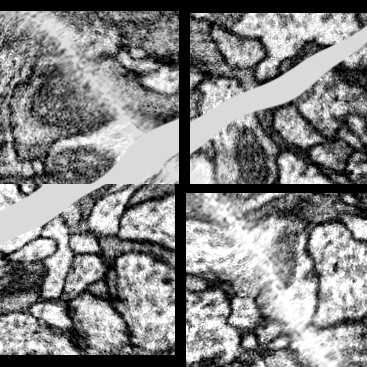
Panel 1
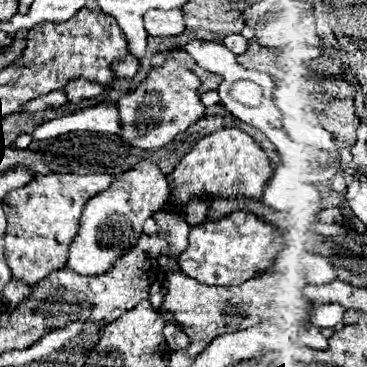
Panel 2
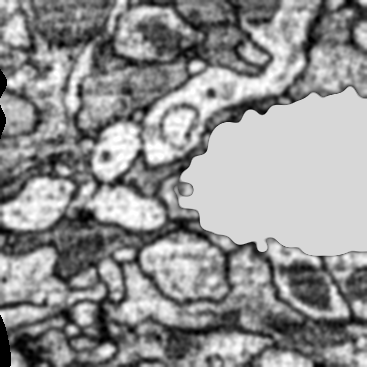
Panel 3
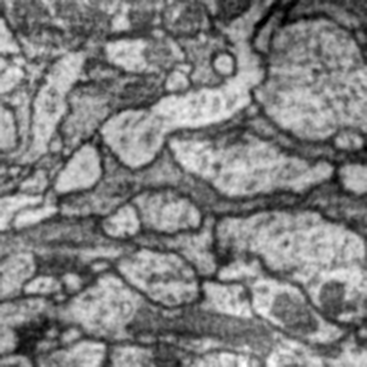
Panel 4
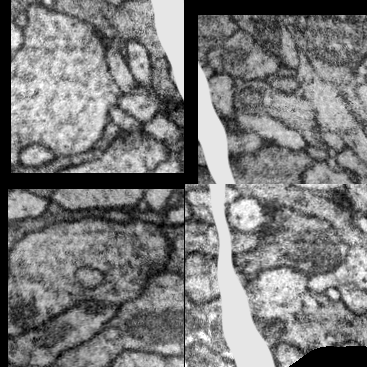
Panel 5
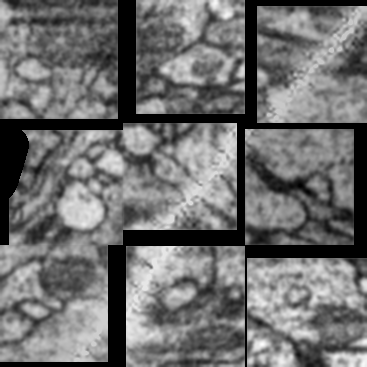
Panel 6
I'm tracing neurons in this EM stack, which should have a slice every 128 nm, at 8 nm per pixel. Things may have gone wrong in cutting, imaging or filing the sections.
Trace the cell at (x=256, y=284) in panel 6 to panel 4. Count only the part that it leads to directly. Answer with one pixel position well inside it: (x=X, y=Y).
(x=332, y=263)

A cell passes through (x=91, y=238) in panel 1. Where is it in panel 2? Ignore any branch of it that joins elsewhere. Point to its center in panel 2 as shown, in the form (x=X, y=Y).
(x=330, y=216)

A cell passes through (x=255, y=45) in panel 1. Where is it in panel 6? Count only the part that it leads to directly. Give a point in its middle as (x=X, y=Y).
(x=191, y=152)

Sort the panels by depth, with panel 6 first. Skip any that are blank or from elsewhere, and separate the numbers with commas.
6, 5, 4, 3, 2, 1

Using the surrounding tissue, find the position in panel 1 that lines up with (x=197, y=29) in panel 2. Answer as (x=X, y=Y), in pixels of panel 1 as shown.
(x=204, y=59)

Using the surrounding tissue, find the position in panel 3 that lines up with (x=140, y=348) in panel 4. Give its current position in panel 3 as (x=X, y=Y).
(x=152, y=341)

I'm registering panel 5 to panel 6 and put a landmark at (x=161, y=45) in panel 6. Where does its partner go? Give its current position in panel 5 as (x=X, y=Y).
(x=265, y=37)

